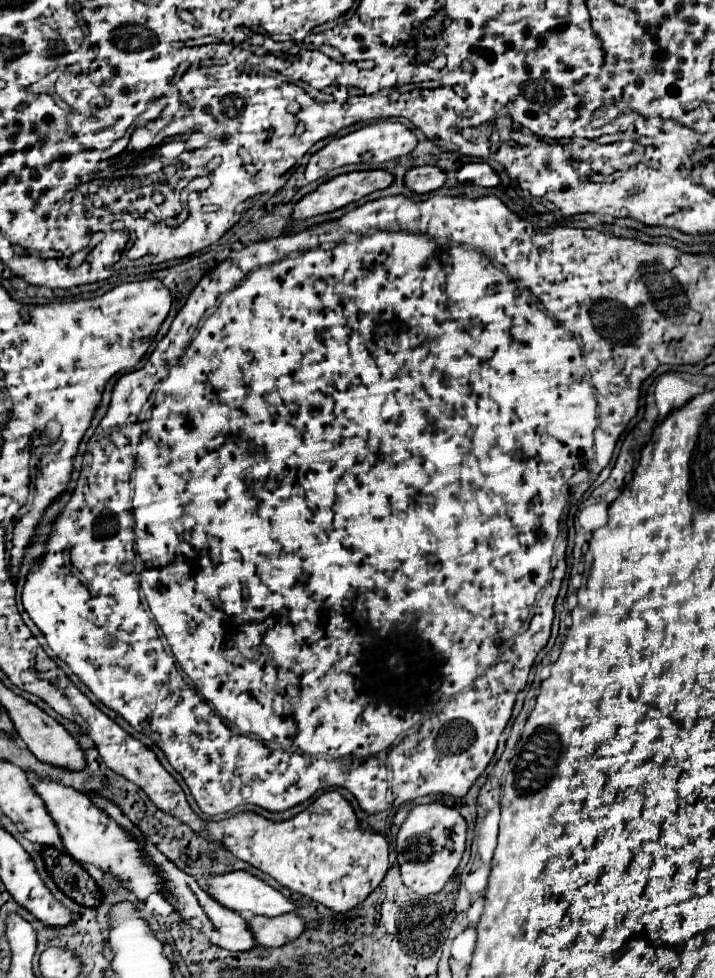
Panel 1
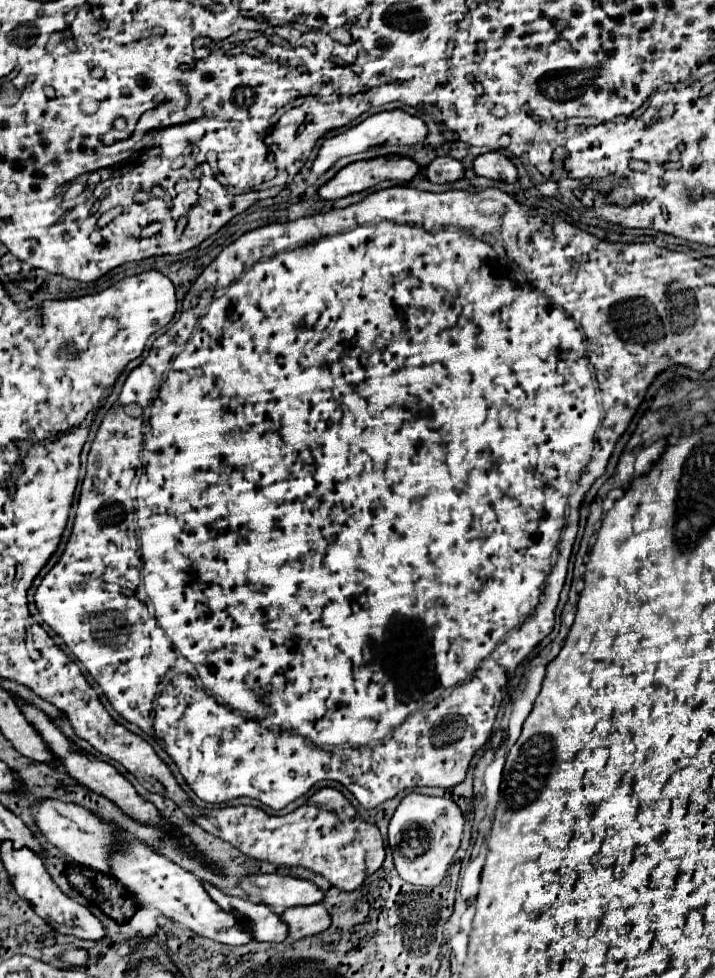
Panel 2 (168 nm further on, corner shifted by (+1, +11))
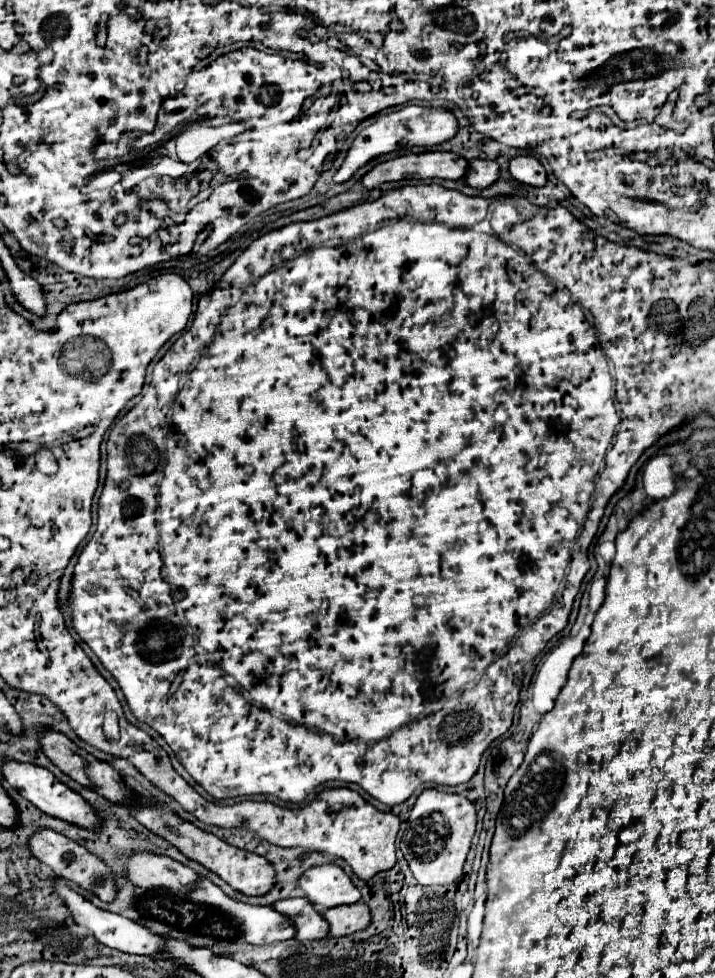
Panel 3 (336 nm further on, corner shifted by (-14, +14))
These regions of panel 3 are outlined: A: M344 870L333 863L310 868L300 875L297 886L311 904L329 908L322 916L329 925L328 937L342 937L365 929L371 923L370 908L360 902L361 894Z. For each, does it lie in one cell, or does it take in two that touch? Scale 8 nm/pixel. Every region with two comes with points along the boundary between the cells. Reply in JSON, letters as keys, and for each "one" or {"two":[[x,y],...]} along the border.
{"A":{"two":[[359,901],[335,905],[329,908]]}}

